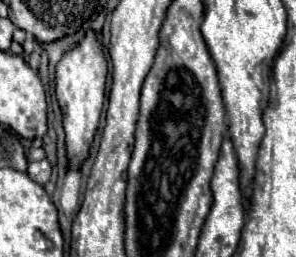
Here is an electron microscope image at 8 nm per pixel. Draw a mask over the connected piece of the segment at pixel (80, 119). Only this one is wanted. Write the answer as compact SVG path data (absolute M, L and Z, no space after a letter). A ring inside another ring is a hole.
M87 31L85 39L73 51L63 55L55 71L55 91L63 113L65 151L69 169L79 169L89 157L89 147L97 133L105 101L105 79L107 79L107 61L101 51L101 41L93 31Z

